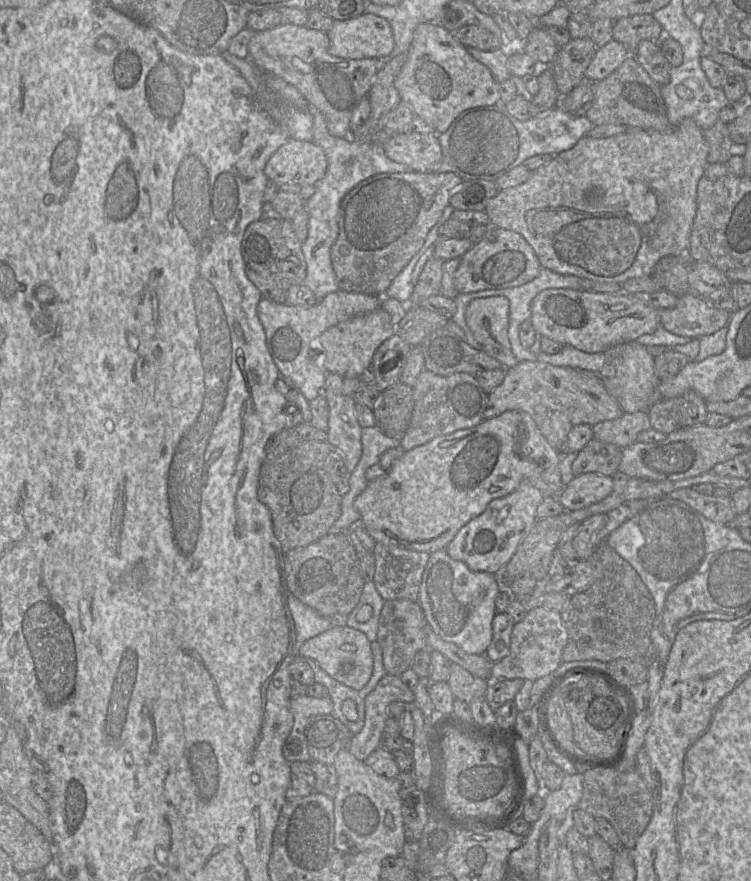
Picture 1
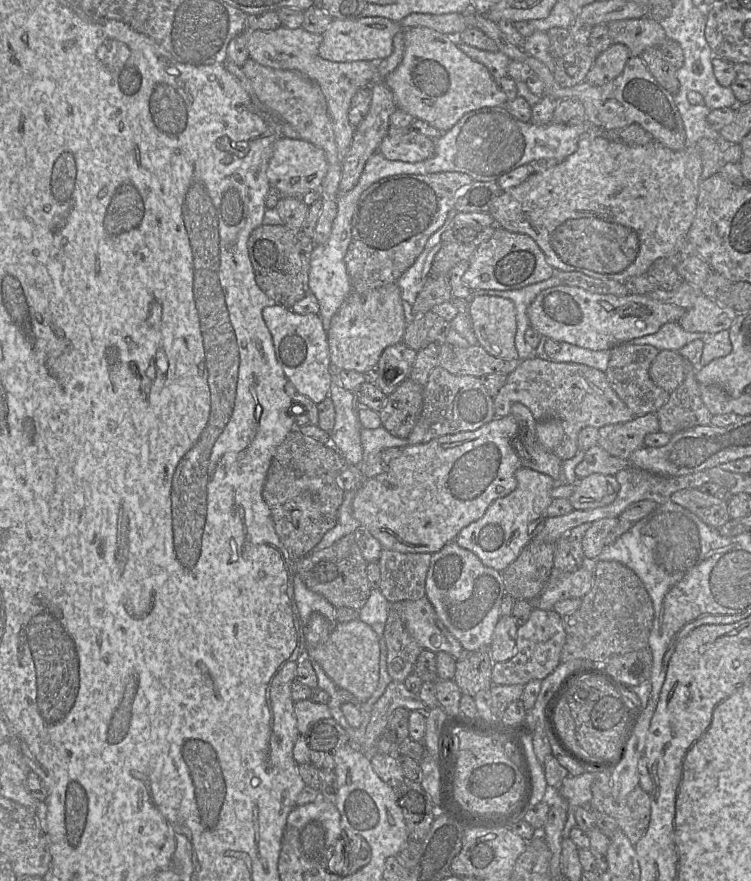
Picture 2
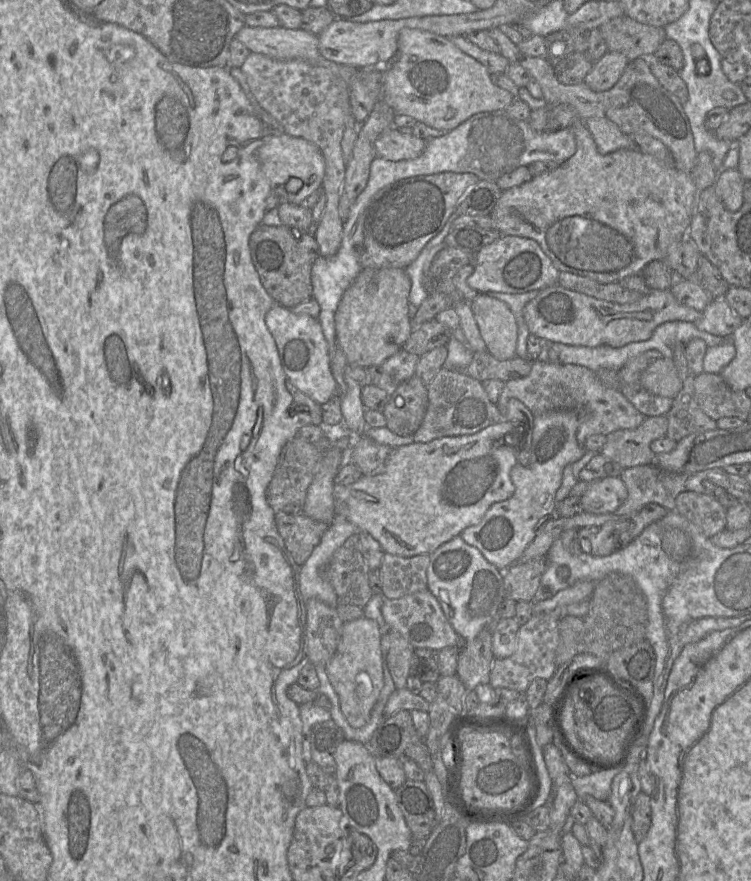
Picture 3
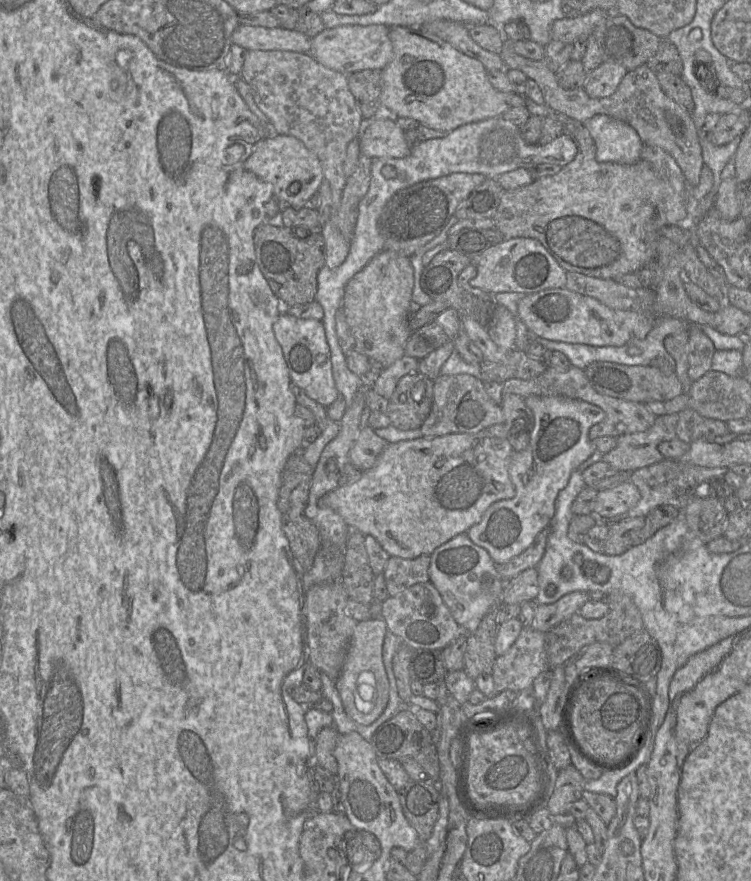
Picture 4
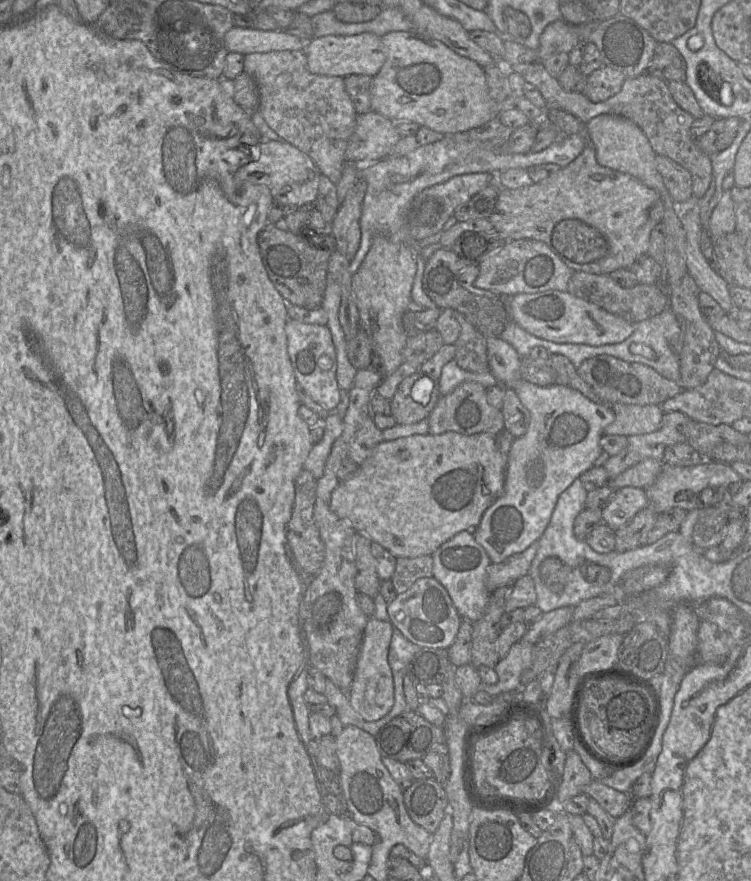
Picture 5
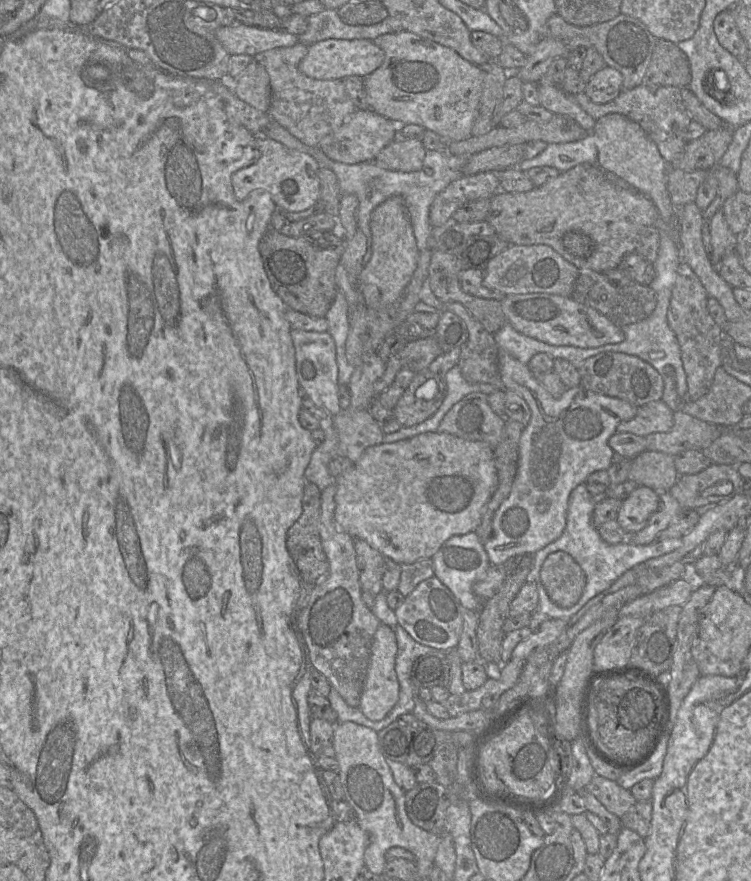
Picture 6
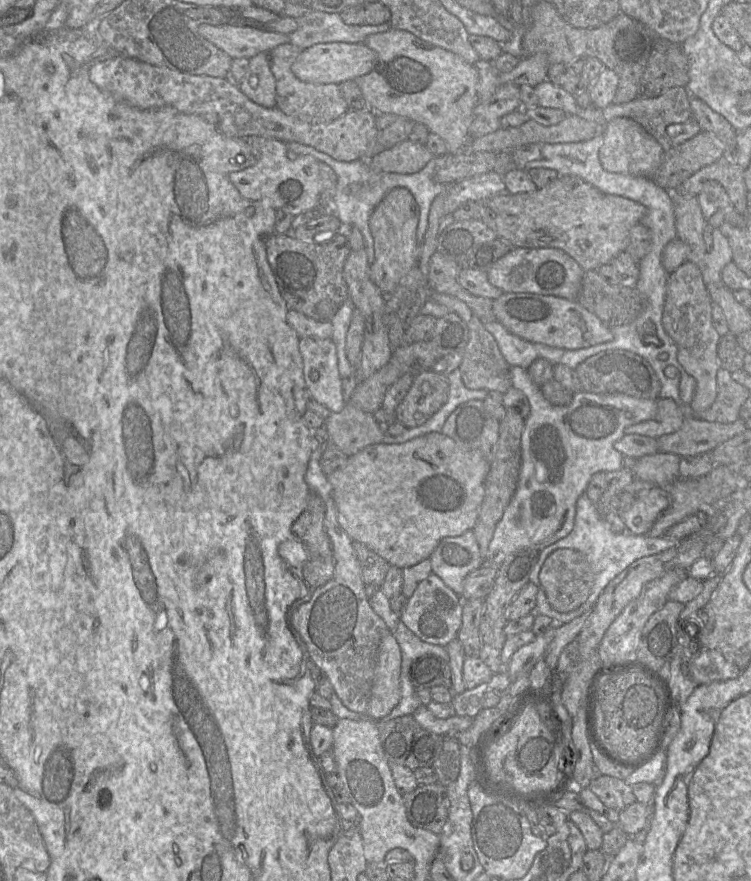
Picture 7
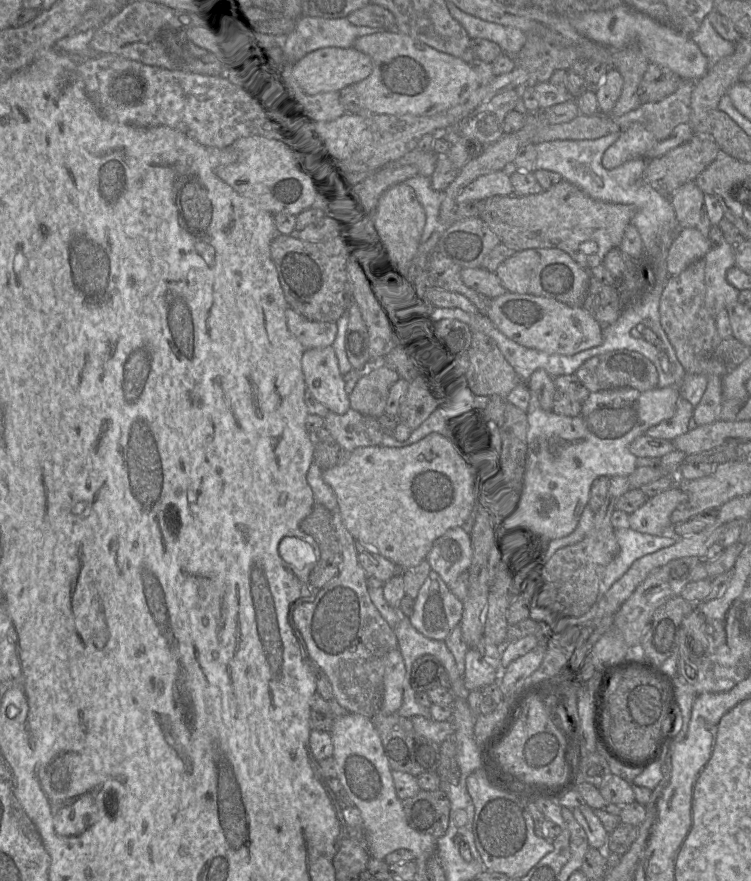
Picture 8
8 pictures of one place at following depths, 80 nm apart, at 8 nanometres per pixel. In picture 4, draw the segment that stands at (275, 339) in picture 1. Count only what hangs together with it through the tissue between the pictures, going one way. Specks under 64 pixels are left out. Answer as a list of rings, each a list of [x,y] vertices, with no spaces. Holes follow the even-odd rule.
[[[281,313],[273,325],[273,331],[282,348],[291,381],[306,395],[327,408],[336,400],[339,392],[333,378],[330,348],[323,323]]]

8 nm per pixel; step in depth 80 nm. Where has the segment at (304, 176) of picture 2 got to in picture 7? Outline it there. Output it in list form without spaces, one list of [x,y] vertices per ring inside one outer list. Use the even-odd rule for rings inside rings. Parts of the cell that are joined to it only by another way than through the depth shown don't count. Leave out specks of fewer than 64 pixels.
[[[261,136],[244,138],[251,148],[246,168],[231,172],[230,181],[243,198],[262,201],[275,210],[281,209],[296,216],[320,203],[319,161],[308,154],[291,152],[286,143]]]

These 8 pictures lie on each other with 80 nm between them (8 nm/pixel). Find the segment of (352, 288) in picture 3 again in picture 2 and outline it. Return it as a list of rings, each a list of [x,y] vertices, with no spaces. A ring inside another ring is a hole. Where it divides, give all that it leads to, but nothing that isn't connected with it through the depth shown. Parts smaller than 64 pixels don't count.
[[[396,282],[365,293],[352,292],[333,315],[327,331],[331,365],[364,373],[377,365],[387,347],[403,342],[407,321],[402,301]]]

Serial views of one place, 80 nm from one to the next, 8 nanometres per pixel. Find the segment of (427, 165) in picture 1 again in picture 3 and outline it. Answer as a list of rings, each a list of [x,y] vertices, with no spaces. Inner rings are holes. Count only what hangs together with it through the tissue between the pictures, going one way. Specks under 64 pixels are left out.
[[[391,127],[376,140],[377,156],[389,161],[412,160],[426,148],[426,141],[412,134],[410,127]]]

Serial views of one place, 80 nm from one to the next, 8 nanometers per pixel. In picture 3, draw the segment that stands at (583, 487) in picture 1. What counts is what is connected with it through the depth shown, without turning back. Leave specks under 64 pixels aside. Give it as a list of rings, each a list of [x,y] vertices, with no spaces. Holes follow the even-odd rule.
[[[620,477],[595,479],[580,497],[582,510],[594,514],[616,511],[627,499],[628,490]]]

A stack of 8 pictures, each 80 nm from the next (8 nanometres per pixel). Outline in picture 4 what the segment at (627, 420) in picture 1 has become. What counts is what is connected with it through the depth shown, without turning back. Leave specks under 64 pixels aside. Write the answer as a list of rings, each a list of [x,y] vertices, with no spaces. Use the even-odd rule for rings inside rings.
[[[678,413],[657,416],[648,430],[617,437],[615,448],[604,454],[602,460],[618,472],[633,472],[659,463],[664,456],[658,445],[677,438],[678,419]]]

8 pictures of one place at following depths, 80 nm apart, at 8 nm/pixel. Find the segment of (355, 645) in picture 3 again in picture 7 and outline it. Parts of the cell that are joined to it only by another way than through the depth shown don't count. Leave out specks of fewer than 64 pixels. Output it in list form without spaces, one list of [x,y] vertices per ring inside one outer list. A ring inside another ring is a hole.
[[[390,633],[378,647],[377,662],[367,714],[374,719],[388,715],[400,700],[401,651]]]

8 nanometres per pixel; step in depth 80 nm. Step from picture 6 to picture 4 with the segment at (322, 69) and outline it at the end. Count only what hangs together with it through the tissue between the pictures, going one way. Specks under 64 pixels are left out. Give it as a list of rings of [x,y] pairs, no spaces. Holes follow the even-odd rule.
[[[343,25],[326,28],[311,39],[310,54],[323,66],[349,75],[362,70],[382,70],[393,57],[390,28],[382,25]]]

